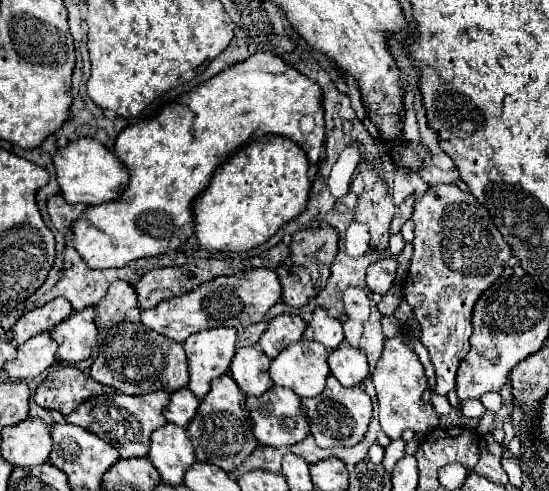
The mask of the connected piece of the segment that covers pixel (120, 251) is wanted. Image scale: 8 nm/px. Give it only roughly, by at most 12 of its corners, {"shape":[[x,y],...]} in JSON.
{"shape":[[272,53],[126,127],[92,269],[180,249],[216,167],[262,135],[318,163],[320,85]]}

